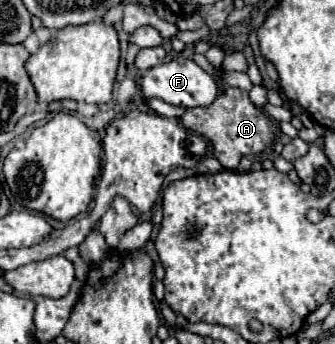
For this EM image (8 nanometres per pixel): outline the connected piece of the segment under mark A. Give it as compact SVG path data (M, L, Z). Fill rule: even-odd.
M240 88L218 90L216 100L206 108L186 108L186 112L180 116L180 122L188 130L200 134L210 144L212 154L220 160L224 168L238 168L242 156L260 154L278 136L278 124L260 108L256 108L250 102L248 92Z

